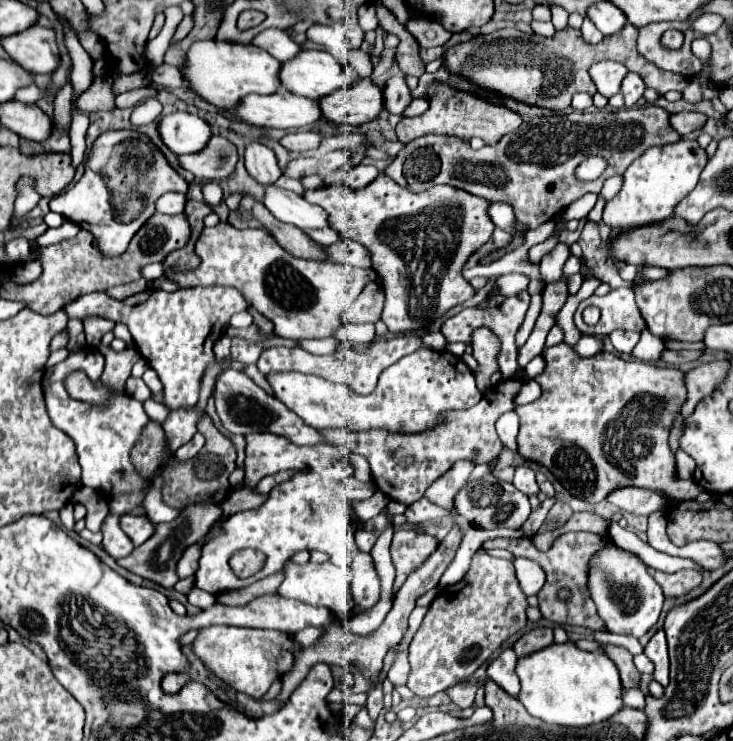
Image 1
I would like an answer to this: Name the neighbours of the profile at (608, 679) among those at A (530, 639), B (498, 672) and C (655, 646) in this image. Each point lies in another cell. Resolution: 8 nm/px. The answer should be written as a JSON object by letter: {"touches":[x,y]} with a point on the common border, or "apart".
{"A":{"touches":[536,650]},"B":{"touches":[517,677]},"C":"apart"}

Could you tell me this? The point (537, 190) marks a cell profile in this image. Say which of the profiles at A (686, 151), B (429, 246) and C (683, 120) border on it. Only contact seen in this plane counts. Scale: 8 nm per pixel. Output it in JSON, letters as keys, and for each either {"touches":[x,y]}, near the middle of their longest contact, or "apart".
{"A":{"touches":[650,148]},"B":{"touches":[434,186]},"C":{"touches":[673,129]}}

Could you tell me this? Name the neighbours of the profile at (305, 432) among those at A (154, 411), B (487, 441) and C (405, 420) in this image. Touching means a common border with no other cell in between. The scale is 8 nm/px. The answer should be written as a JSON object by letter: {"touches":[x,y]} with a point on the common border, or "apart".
{"A":"apart","B":{"touches":[320,435]},"C":{"touches":[294,413]}}

